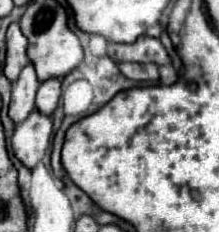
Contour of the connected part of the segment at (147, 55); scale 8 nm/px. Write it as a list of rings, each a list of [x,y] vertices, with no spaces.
[[[142,35],[136,43],[124,45],[124,43],[108,43],[108,57],[116,63],[122,61],[136,61],[136,63],[158,63],[158,65],[170,65],[172,59],[166,53],[160,39]]]

